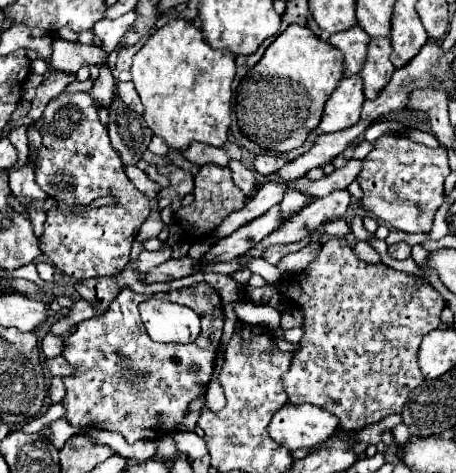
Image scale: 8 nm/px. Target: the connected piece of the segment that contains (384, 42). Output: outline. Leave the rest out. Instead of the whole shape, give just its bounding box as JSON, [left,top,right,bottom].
[361,39,395,99]

